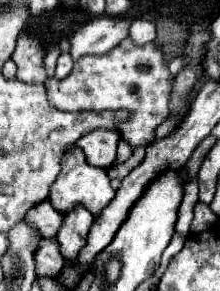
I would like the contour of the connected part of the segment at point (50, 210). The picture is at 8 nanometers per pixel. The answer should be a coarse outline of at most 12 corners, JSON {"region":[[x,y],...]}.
{"region":[[51,202],[33,206],[25,220],[43,236],[55,238],[61,222]]}

